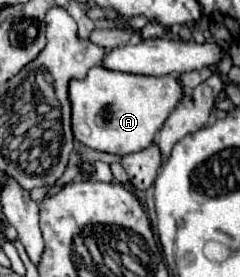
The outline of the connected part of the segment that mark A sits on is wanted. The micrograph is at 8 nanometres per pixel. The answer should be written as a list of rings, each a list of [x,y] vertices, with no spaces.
[[[94,66],[84,80],[70,82],[74,138],[92,150],[118,156],[140,152],[154,142],[156,132],[182,96],[184,86],[176,76],[136,76]]]

